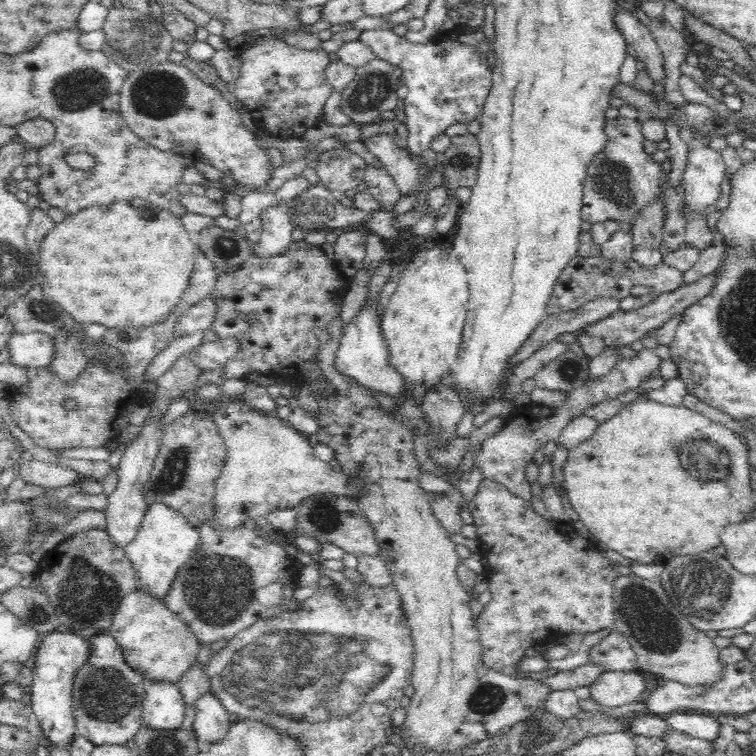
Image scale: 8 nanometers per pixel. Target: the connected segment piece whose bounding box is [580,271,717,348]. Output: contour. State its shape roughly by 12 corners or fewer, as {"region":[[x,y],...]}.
{"region":[[717,271],[580,330],[631,345],[704,298]]}

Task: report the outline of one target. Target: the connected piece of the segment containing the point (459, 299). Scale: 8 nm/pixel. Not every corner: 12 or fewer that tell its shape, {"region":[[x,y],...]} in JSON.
{"region":[[456,248],[414,251],[382,315],[390,366],[432,390],[470,298]]}

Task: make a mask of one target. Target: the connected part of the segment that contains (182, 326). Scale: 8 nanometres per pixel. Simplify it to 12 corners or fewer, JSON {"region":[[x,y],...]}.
{"region":[[208,295],[178,318],[175,338],[211,329],[217,308]]}

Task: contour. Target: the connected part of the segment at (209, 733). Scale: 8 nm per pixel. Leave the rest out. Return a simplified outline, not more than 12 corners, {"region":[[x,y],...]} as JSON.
{"region":[[210,692],[195,702],[199,752],[226,736],[231,723]]}

